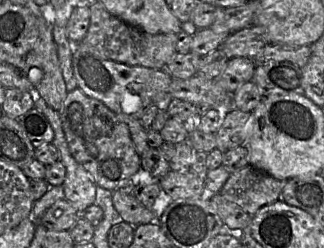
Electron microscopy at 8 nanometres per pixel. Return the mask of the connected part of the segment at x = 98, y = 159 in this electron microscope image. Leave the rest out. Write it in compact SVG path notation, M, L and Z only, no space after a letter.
M76 88L67 93L58 113L70 153L98 186L113 191L120 181L138 172L141 157L135 150L128 125L104 103Z

